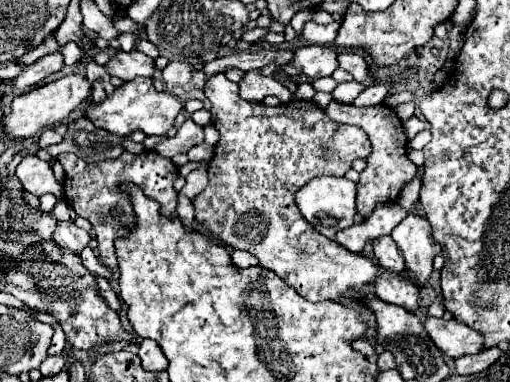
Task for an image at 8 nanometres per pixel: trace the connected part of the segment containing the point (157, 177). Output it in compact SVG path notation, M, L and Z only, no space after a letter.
M143 151L139 155L123 153L119 159L101 161L97 165L89 165L73 153L63 153L57 159L61 161L61 165L65 169L65 185L63 185L65 201L69 207L75 209L75 213L79 217L85 217L93 225L93 229L97 233L97 243L99 243L99 247L97 247L99 257L101 257L103 265L109 267L111 271L117 271L117 257L115 257L113 241L117 237L125 237L125 233L129 233L129 229L133 229L133 221L135 221L129 197L117 189L119 183L139 185L147 197L161 203L163 215L167 215L167 217L175 215L177 191L173 189L173 181L179 175L179 169L173 165L171 159L165 159L159 153L153 153L153 151Z

